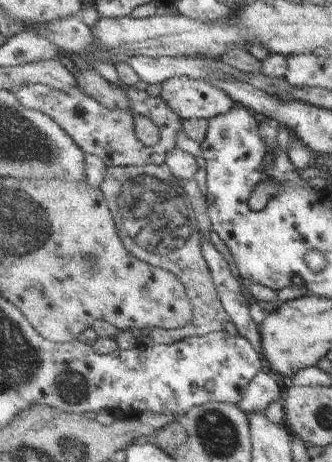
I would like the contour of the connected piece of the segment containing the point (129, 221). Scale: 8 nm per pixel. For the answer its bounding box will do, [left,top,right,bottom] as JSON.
[101,166,231,345]

